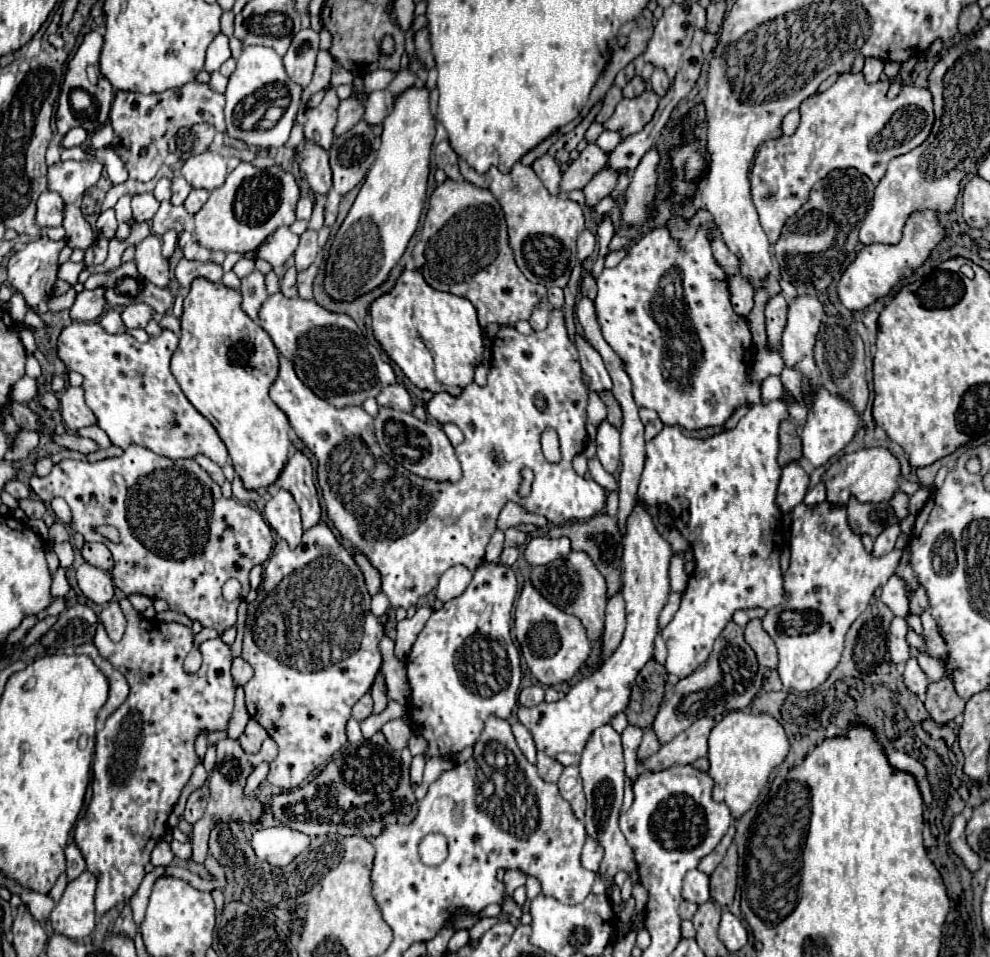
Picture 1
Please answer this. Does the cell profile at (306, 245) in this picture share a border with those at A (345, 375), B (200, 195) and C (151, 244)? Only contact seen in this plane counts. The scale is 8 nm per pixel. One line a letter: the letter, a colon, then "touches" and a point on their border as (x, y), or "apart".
A: apart
B: apart
C: apart

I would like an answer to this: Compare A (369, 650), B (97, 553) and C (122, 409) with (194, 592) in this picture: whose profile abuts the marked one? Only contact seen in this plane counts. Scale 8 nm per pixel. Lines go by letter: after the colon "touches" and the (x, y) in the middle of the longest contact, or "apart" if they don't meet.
A: touches (288, 544)
B: touches (107, 548)
C: touches (157, 453)

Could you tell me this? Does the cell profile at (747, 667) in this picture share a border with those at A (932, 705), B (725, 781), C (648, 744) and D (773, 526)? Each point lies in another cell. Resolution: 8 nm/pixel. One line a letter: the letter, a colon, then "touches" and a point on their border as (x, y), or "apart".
A: apart
B: touches (736, 710)
C: touches (655, 734)
D: touches (710, 652)

